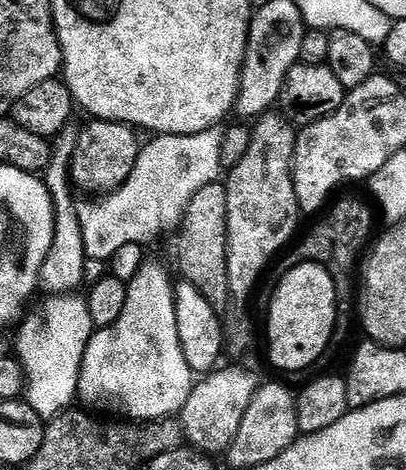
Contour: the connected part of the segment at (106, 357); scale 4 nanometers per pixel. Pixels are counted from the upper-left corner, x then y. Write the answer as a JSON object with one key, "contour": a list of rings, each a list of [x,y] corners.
{"contour":[[[146,262],[138,270],[137,277],[128,281],[127,287],[127,306],[123,306],[119,322],[115,322],[110,328],[96,329],[89,339],[89,345],[83,354],[83,366],[77,387],[80,403],[85,403],[86,405],[82,405],[94,413],[112,414],[129,422],[176,417],[187,398],[191,398],[195,374],[191,366],[187,366],[187,358],[183,358],[183,346],[179,346],[179,326],[175,322],[177,297],[174,281],[169,281],[163,265]]]}

